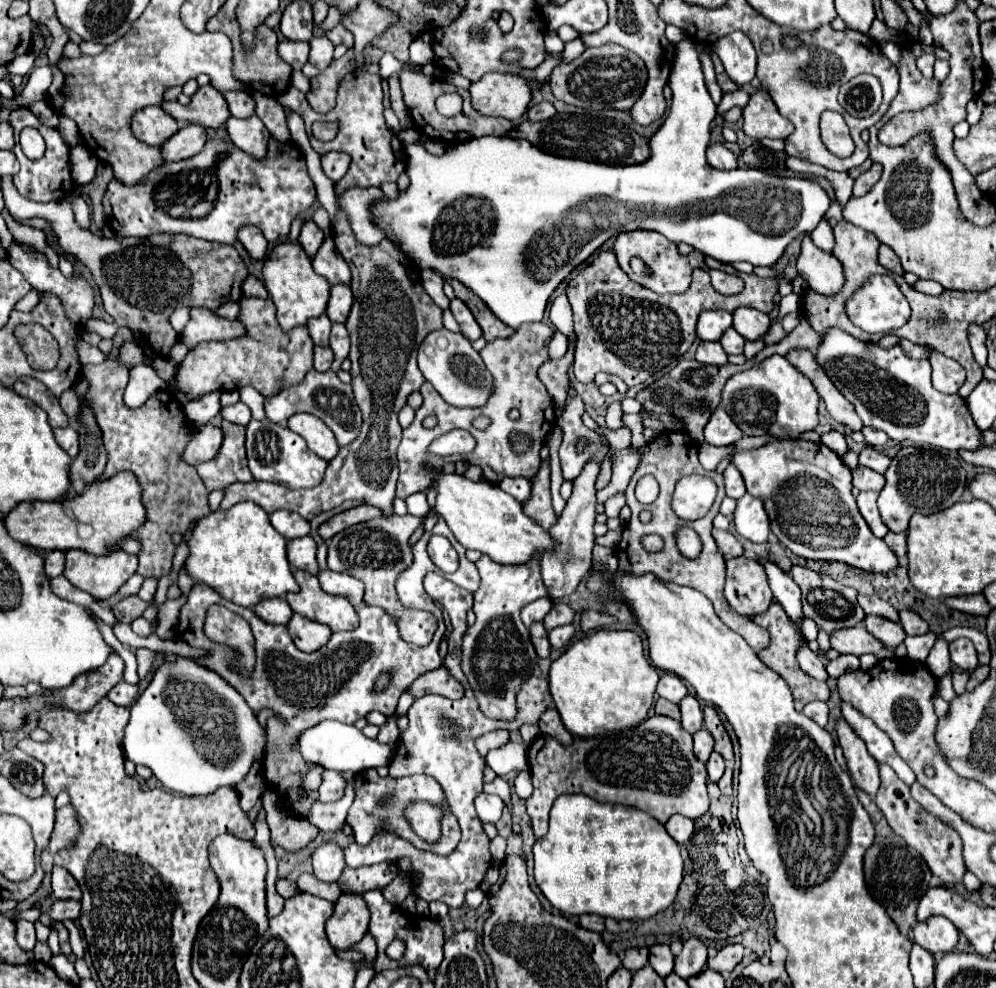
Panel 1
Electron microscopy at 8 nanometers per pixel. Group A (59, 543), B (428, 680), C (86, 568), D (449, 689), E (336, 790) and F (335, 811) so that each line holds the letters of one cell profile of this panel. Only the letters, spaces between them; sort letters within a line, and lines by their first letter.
A
B D
C
E
F

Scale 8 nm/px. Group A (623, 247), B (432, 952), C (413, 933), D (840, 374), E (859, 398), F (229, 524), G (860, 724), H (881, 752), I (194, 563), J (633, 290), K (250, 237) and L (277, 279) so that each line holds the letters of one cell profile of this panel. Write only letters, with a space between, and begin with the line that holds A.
A
B C
D E
F I
G H
J
K
L

